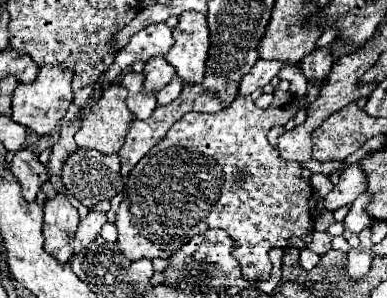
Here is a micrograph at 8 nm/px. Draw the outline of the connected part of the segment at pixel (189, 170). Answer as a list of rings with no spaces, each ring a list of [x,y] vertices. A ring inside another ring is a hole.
[[[247,96],[247,98],[235,98],[235,102],[231,102],[231,106],[227,106],[227,110],[221,110],[217,114],[201,114],[201,112],[187,112],[181,120],[177,120],[167,136],[157,144],[153,146],[143,158],[141,162],[135,164],[135,168],[131,170],[131,174],[127,176],[127,182],[125,182],[125,190],[123,190],[123,200],[121,200],[121,206],[117,210],[117,220],[115,220],[115,226],[119,228],[119,236],[117,236],[117,244],[121,248],[121,252],[129,258],[129,260],[139,260],[139,258],[169,258],[171,254],[175,254],[183,244],[187,244],[193,236],[209,230],[209,228],[223,228],[227,234],[231,234],[233,238],[234,247],[232,255],[239,260],[239,266],[241,266],[241,274],[245,280],[267,280],[269,278],[272,264],[269,262],[269,256],[267,252],[273,248],[273,246],[281,246],[285,248],[287,246],[287,240],[293,238],[293,236],[305,236],[305,234],[311,234],[313,232],[313,218],[309,214],[309,208],[307,208],[307,200],[309,196],[313,194],[311,186],[301,178],[301,164],[297,162],[283,162],[279,158],[279,152],[267,142],[267,134],[273,126],[283,126],[287,124],[289,118],[295,116],[299,108],[299,102],[293,100],[293,104],[287,104],[287,108],[257,108],[255,102]]]

